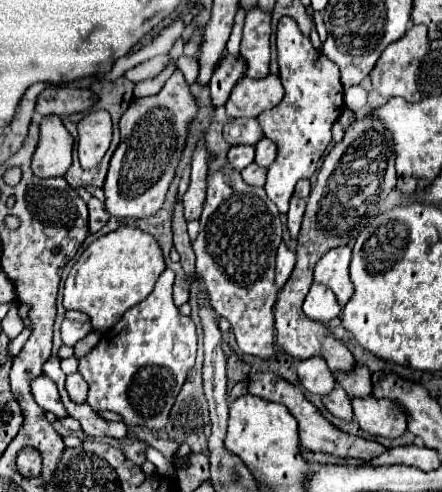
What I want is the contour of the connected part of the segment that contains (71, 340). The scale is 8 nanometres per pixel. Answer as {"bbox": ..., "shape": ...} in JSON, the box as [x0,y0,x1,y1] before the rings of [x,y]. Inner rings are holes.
{"bbox":[61,320,91,346],"shape":[[[63,320],[61,326],[61,340],[65,346],[75,346],[79,340],[83,340],[91,332],[91,322],[73,322],[73,320]]]}

